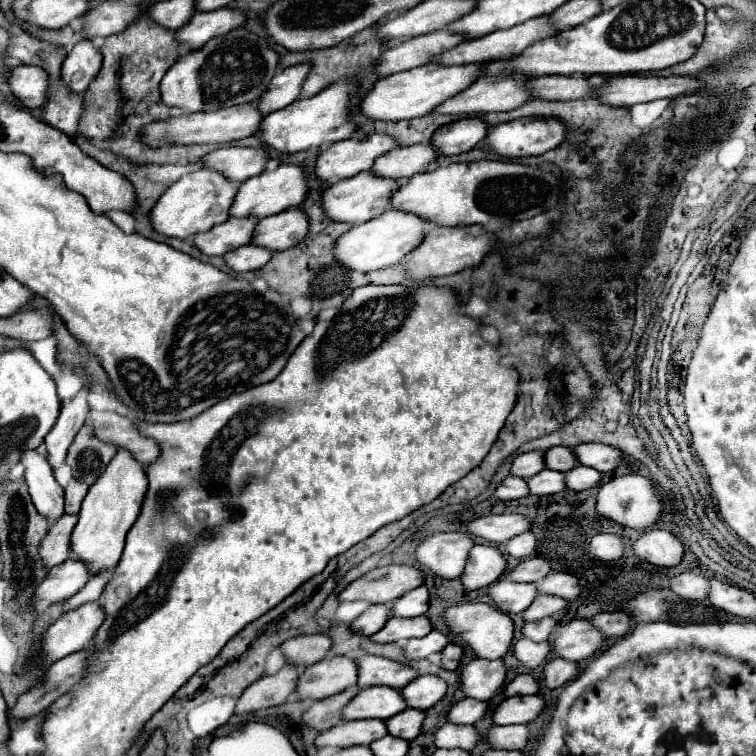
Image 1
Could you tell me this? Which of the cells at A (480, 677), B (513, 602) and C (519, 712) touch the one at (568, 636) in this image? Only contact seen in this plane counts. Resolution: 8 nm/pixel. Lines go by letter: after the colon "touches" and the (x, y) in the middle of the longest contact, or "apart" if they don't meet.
A: apart
B: apart
C: apart

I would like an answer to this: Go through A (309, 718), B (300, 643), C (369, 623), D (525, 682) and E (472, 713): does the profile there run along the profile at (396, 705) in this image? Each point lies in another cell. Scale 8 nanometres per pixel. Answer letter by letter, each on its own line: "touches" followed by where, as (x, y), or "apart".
A: touches (346, 704)
B: apart
C: apart
D: apart
E: apart

